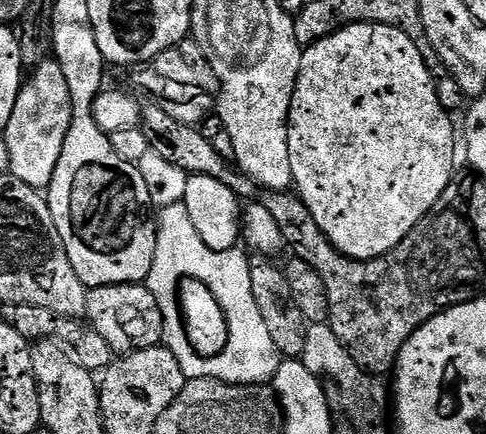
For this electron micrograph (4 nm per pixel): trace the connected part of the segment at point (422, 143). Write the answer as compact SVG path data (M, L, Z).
M354 23L348 27L343 27L337 33L333 33L329 37L325 37L321 41L310 44L303 51L301 57L301 65L299 66L299 75L295 79L295 92L291 98L291 111L287 114L287 140L289 141L289 169L291 170L291 182L294 190L297 192L298 198L302 199L303 204L309 209L309 213L313 217L313 221L317 221L317 225L321 229L321 233L325 233L325 237L342 253L348 255L350 259L376 259L382 255L388 255L393 248L413 230L423 218L433 209L433 205L437 205L437 201L445 193L447 186L456 178L455 172L455 127L451 124L452 116L444 109L439 100L439 88L437 79L431 76L431 71L427 68L427 63L423 60L423 55L419 52L419 47L413 40L407 36L408 32L402 27L390 27L384 23Z

